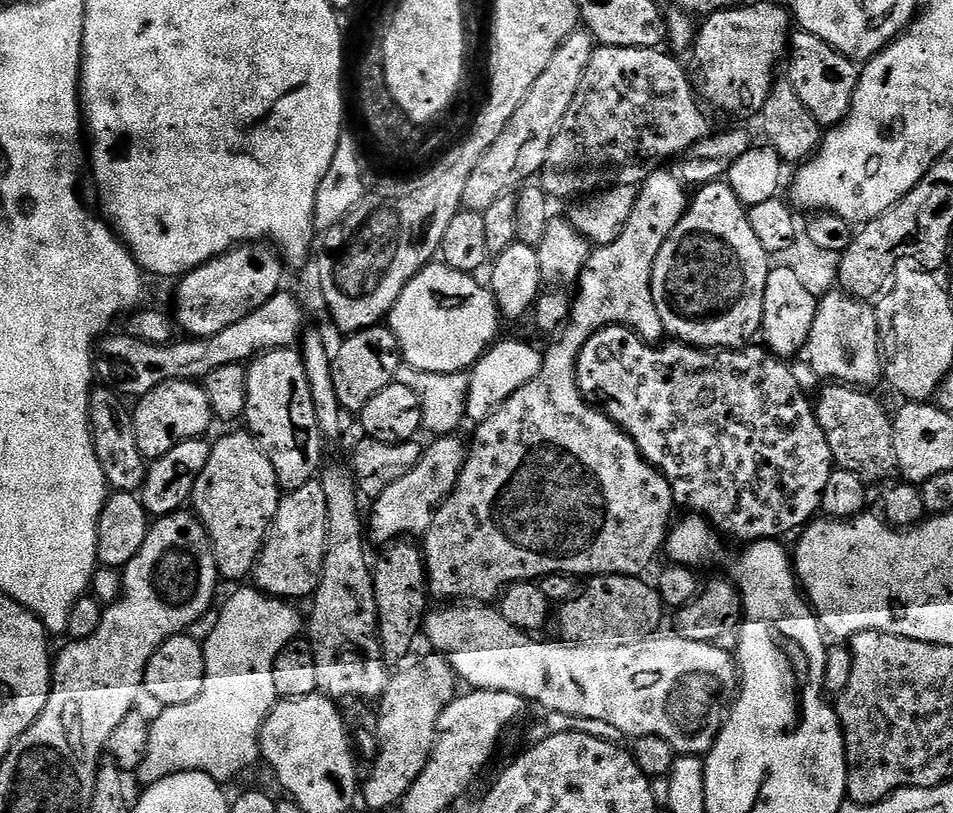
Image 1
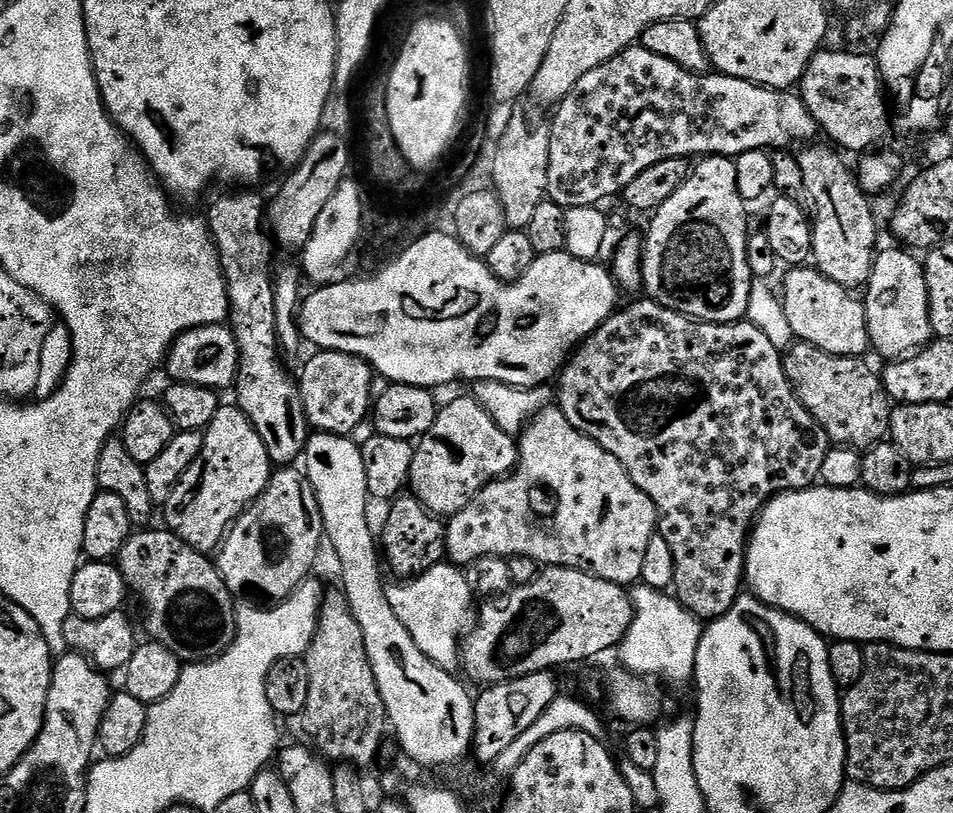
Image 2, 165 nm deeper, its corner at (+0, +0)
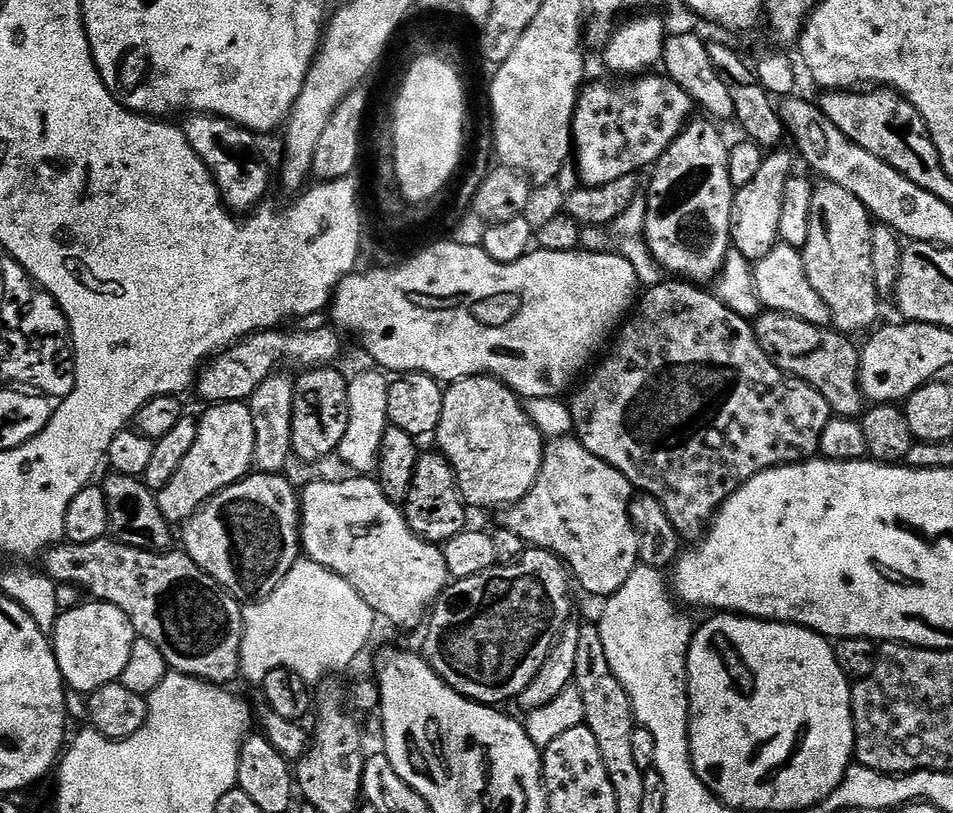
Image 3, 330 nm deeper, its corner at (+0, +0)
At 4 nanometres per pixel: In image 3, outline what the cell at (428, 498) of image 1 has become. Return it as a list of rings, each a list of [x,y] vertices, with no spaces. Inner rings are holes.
[[[471,376],[447,385],[435,440],[435,447],[452,467],[469,509],[503,510],[526,498],[538,482],[544,461],[544,435],[530,422],[516,393],[493,376]]]

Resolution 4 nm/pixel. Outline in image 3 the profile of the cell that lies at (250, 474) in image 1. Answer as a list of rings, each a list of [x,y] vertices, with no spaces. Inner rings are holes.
[[[230,401],[225,404],[214,404],[204,409],[204,417],[198,420],[198,438],[194,441],[194,447],[186,453],[186,459],[178,465],[174,478],[162,486],[162,490],[156,493],[158,510],[162,510],[162,518],[166,518],[173,526],[182,526],[196,513],[210,498],[214,498],[222,490],[226,490],[231,484],[237,484],[245,476],[253,471],[254,465],[254,418],[250,418],[250,410],[245,401]]]

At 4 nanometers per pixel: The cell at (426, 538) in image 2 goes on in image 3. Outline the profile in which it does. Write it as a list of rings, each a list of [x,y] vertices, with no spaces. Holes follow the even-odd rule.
[[[438,450],[421,451],[418,462],[414,462],[414,482],[410,482],[410,494],[406,494],[402,511],[410,530],[428,544],[448,543],[450,538],[462,534],[468,527],[469,509],[466,507],[456,476],[448,459]]]

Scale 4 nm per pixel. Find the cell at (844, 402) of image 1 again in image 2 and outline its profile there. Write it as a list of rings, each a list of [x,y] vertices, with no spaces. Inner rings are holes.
[[[793,343],[783,353],[784,373],[798,394],[802,406],[826,430],[833,445],[867,450],[881,443],[892,426],[893,405],[884,389],[884,381],[858,356],[835,356],[820,352],[812,344]]]

